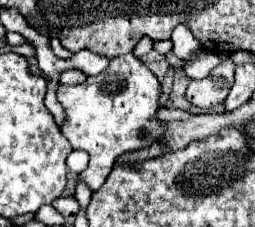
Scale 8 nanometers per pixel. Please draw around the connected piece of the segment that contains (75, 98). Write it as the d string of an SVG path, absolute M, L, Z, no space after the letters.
M133 53L119 55L111 61L107 79L89 79L79 85L57 87L57 101L65 111L65 123L61 133L69 139L73 149L89 153L89 167L81 173L81 179L97 191L101 187L101 175L109 175L111 165L125 151L137 151L151 147L161 139L165 123L157 119L161 83L147 69L147 65Z

